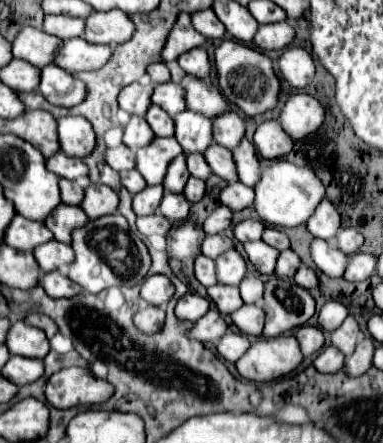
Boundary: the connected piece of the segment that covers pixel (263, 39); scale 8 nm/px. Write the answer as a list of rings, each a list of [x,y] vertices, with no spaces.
[[[281,21],[271,25],[261,25],[253,43],[263,51],[281,51],[287,45],[291,45],[293,39],[295,39],[295,29],[287,21]]]

